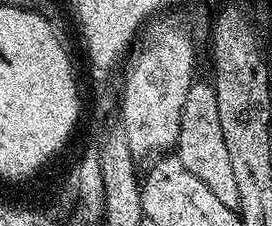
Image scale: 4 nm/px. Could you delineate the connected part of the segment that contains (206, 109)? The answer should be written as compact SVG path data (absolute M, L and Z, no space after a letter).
M211 82L199 83L192 83L185 98L185 110L181 110L181 130L177 134L174 151L181 158L185 170L189 170L189 174L201 178L201 182L205 182L205 186L209 186L209 190L213 190L213 194L217 194L217 198L225 202L225 206L238 209L237 186L225 147L225 137L221 135L221 121L217 115L215 86Z

